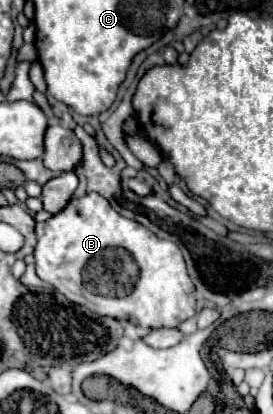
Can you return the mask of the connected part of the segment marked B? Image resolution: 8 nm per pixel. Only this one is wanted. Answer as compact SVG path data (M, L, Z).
M98 192L72 198L66 208L54 214L50 220L36 222L36 236L36 274L74 304L86 306L100 316L126 318L144 328L176 328L196 314L194 284L186 272L180 248L170 240L158 238L136 220L128 220L118 214Z

